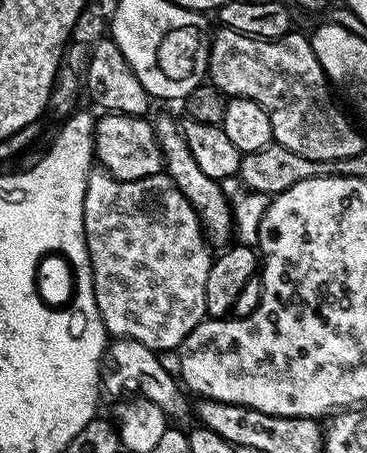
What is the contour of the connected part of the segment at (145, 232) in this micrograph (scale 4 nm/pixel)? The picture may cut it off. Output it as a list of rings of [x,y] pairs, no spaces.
[[[103,169],[93,170],[88,176],[88,184],[85,189],[84,232],[85,241],[89,249],[88,260],[92,262],[94,297],[100,310],[100,316],[104,322],[104,329],[108,332],[109,336],[119,337],[121,339],[133,339],[159,353],[161,351],[170,351],[179,348],[180,344],[184,342],[184,338],[198,324],[204,322],[206,318],[204,314],[206,311],[206,277],[214,262],[214,255],[213,252],[208,252],[209,244],[206,242],[205,232],[202,230],[201,221],[195,209],[167,173],[161,173],[154,177],[146,177],[138,181],[122,181],[108,174]]]

